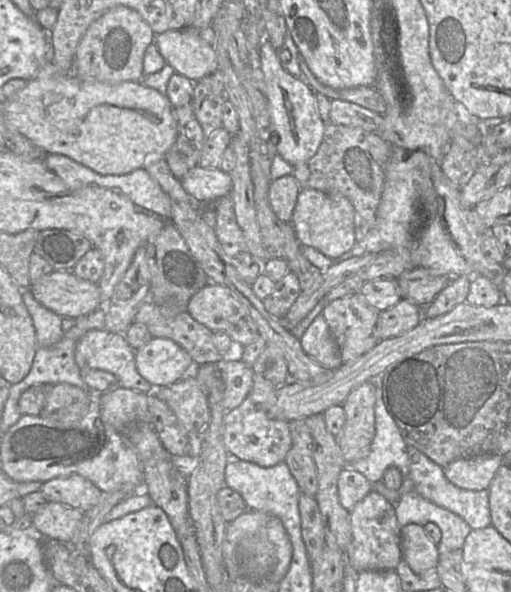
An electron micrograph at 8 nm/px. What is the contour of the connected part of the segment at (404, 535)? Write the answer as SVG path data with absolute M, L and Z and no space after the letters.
M407 524L400 529L402 559L418 574L436 570L439 560L437 544L425 533L423 526Z

